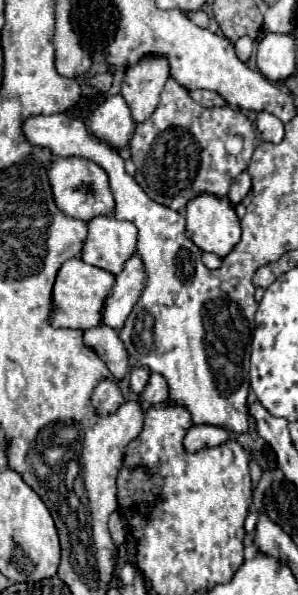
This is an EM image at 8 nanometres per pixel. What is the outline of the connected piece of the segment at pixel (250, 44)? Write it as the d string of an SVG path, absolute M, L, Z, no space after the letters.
M240 37L236 43L236 55L240 61L248 61L248 57L252 55L252 49L254 49L254 41L250 37Z

